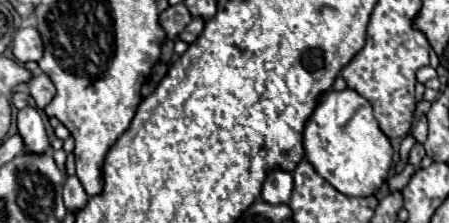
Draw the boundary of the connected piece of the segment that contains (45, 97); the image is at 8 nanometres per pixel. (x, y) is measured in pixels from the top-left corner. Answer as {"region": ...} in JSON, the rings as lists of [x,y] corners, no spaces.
{"region":[[[37,74],[33,76],[33,80],[29,82],[29,94],[33,96],[37,108],[45,108],[53,98],[55,98],[55,86],[49,80],[47,74]]]}

